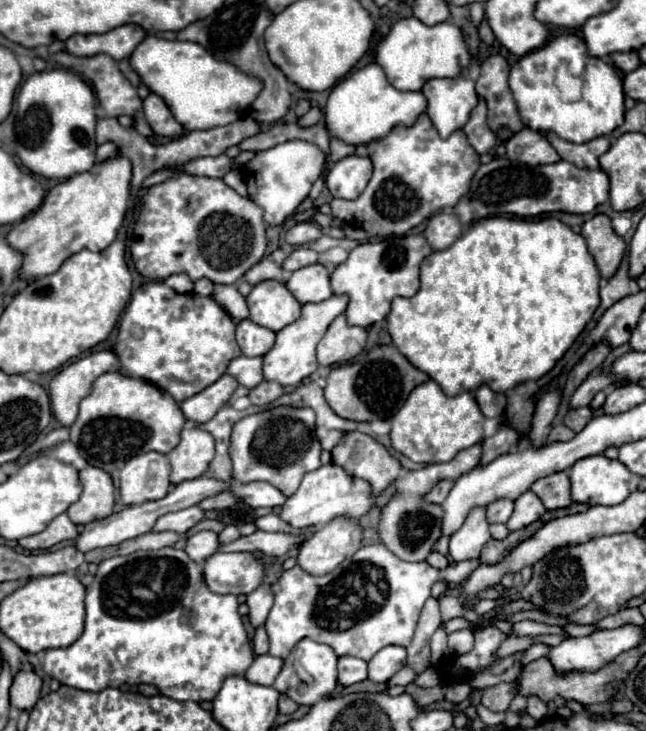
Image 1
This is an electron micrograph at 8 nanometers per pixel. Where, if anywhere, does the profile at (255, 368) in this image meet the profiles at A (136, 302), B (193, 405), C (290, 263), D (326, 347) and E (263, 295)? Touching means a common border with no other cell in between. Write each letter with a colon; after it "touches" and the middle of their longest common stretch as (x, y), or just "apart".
A: touches (230, 362)
B: touches (233, 377)
C: apart
D: apart
E: apart

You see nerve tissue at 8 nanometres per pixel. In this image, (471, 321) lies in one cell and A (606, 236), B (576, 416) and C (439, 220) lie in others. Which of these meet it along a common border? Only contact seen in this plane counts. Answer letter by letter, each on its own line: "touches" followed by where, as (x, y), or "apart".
A: touches (591, 254)
B: apart
C: touches (452, 243)

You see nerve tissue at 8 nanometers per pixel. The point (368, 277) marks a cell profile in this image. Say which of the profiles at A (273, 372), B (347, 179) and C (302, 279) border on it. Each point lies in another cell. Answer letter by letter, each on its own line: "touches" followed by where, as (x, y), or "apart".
A: touches (347, 299)
B: apart
C: touches (330, 284)

